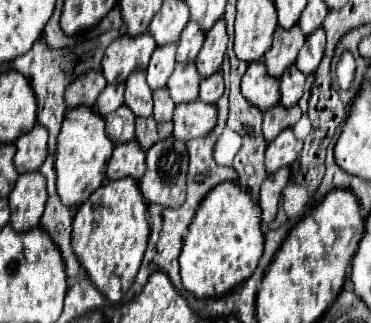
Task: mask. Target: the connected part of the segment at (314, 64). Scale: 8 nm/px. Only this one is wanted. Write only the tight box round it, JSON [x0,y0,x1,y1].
[297,27,325,75]

